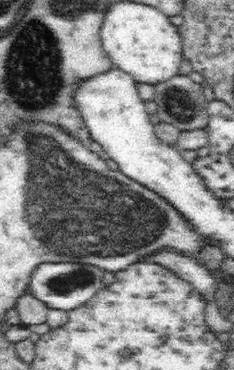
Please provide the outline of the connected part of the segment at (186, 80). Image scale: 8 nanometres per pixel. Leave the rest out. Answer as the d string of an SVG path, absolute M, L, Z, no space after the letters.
M176 75L169 81L157 84L153 100L157 104L156 114L160 118L160 123L170 124L181 131L207 128L209 118L206 106L208 101L204 97L203 87L203 84L195 82L189 75Z

